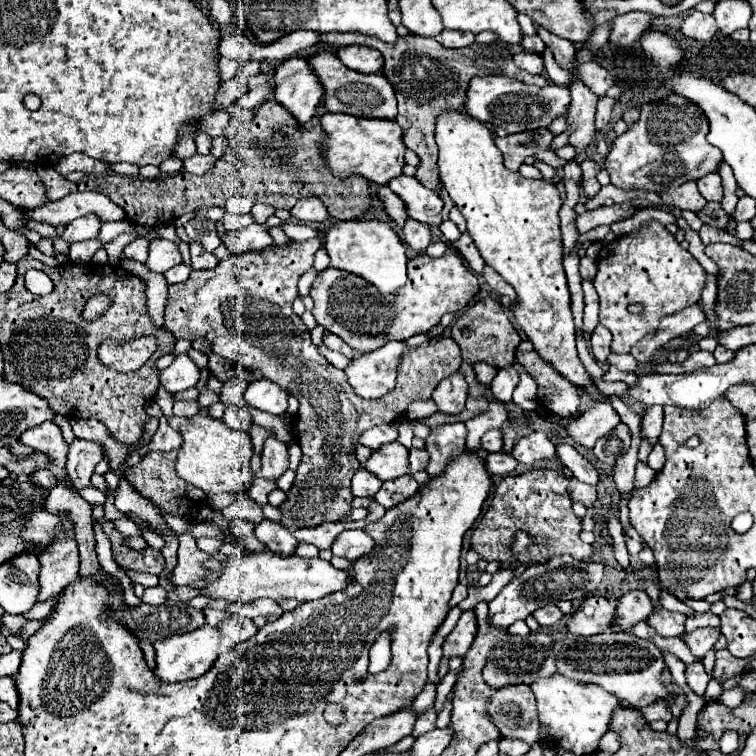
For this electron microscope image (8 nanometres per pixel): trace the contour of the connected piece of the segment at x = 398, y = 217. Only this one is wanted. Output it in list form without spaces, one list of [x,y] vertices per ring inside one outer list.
[[[378,186],[378,198],[384,202],[384,208],[390,214],[390,218],[402,228],[408,218],[408,214],[404,212],[404,202],[388,186]]]

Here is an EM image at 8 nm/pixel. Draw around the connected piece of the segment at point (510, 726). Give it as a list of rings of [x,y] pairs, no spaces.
[[[508,686],[492,694],[488,716],[506,738],[536,742],[536,702],[528,686]]]

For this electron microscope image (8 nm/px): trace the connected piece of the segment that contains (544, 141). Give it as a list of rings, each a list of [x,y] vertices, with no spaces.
[[[536,130],[536,132],[512,134],[506,138],[496,136],[494,142],[504,156],[504,166],[510,170],[518,170],[518,166],[524,162],[524,158],[536,154],[536,150],[548,150],[552,138],[554,136],[550,130]]]

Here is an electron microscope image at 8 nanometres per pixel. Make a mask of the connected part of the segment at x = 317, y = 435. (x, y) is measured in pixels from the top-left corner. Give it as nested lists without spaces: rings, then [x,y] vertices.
[[[310,238],[306,242],[294,242],[292,248],[278,248],[272,246],[268,252],[252,254],[252,256],[230,256],[222,260],[212,270],[192,270],[188,280],[182,284],[170,286],[170,296],[164,314],[164,328],[172,332],[176,338],[206,338],[212,344],[212,350],[230,360],[238,362],[250,370],[262,370],[264,378],[280,384],[286,392],[294,394],[300,400],[298,422],[294,424],[294,432],[298,444],[302,448],[302,462],[296,472],[296,482],[288,492],[286,502],[280,506],[284,520],[282,524],[290,530],[302,526],[316,526],[322,522],[338,522],[352,510],[352,492],[350,480],[354,472],[360,468],[360,462],[354,456],[354,448],[358,444],[358,436],[378,424],[390,424],[396,418],[406,414],[406,408],[414,400],[430,400],[432,390],[440,384],[440,380],[452,376],[462,364],[460,346],[452,338],[438,338],[428,346],[418,346],[414,350],[404,352],[400,366],[398,366],[398,384],[396,388],[382,396],[380,400],[364,400],[354,394],[352,386],[348,384],[344,370],[334,368],[312,344],[308,328],[302,324],[300,316],[292,312],[292,300],[298,296],[298,280],[304,272],[313,267],[314,254],[322,246],[318,238]]]

